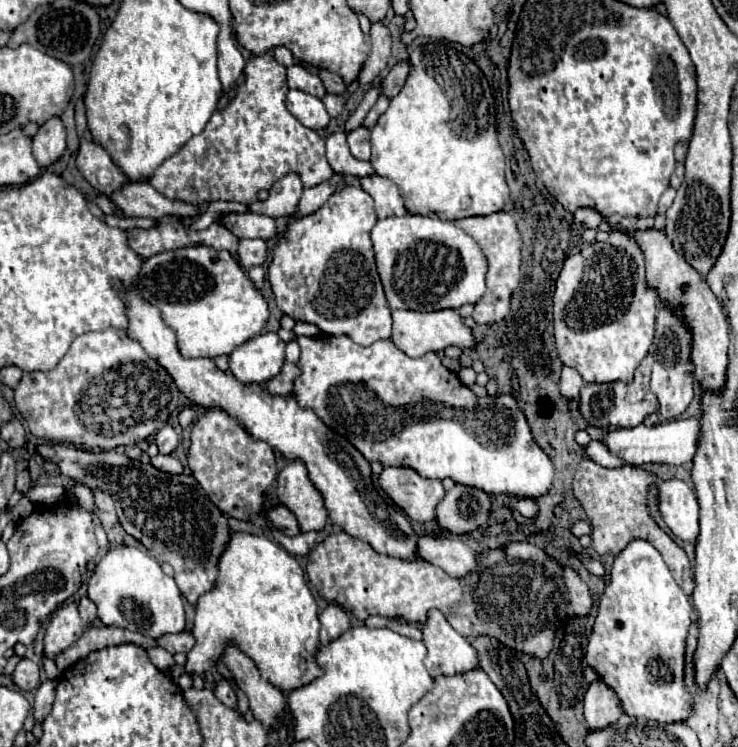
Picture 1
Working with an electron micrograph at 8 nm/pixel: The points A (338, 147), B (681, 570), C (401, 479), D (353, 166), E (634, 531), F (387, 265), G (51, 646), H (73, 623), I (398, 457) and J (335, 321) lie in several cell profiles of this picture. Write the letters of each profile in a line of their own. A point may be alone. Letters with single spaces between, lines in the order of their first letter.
A D
B E
C
F
G H
I
J

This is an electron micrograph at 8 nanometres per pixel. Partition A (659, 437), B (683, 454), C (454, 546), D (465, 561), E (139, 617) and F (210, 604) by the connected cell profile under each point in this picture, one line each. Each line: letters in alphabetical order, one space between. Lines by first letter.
A B
C D
E
F

